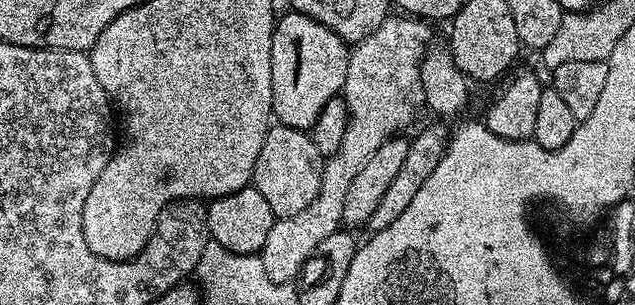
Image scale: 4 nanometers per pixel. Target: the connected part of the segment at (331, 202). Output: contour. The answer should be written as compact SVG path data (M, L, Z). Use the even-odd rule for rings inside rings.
M390 17L379 25L363 41L352 44L347 61L347 77L343 88L347 122L343 141L339 141L339 149L325 159L325 167L321 170L319 181L319 193L303 213L295 213L295 217L283 217L277 219L271 225L271 233L267 233L267 241L259 252L263 261L263 269L267 269L267 277L276 283L293 283L300 276L305 262L315 253L319 241L323 237L331 237L342 226L343 204L347 198L347 189L351 181L355 181L355 173L367 165L367 157L379 149L391 138L398 134L400 127L405 127L421 111L421 106L426 106L427 100L423 81L421 80L421 61L423 58L423 46L417 38L424 33L426 24L417 17Z

